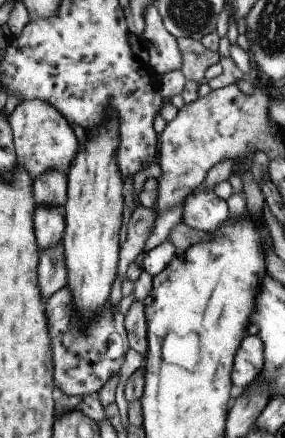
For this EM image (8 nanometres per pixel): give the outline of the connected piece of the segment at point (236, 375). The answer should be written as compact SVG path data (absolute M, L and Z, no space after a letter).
M257 335L243 337L235 359L233 359L233 371L231 371L231 383L234 391L245 389L262 372L263 363L262 341Z

